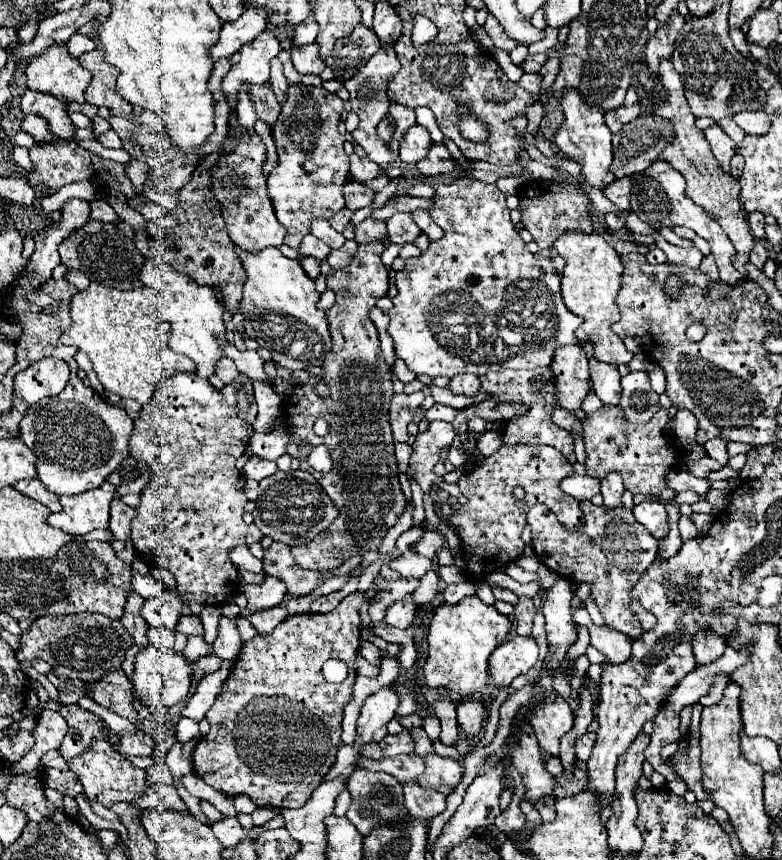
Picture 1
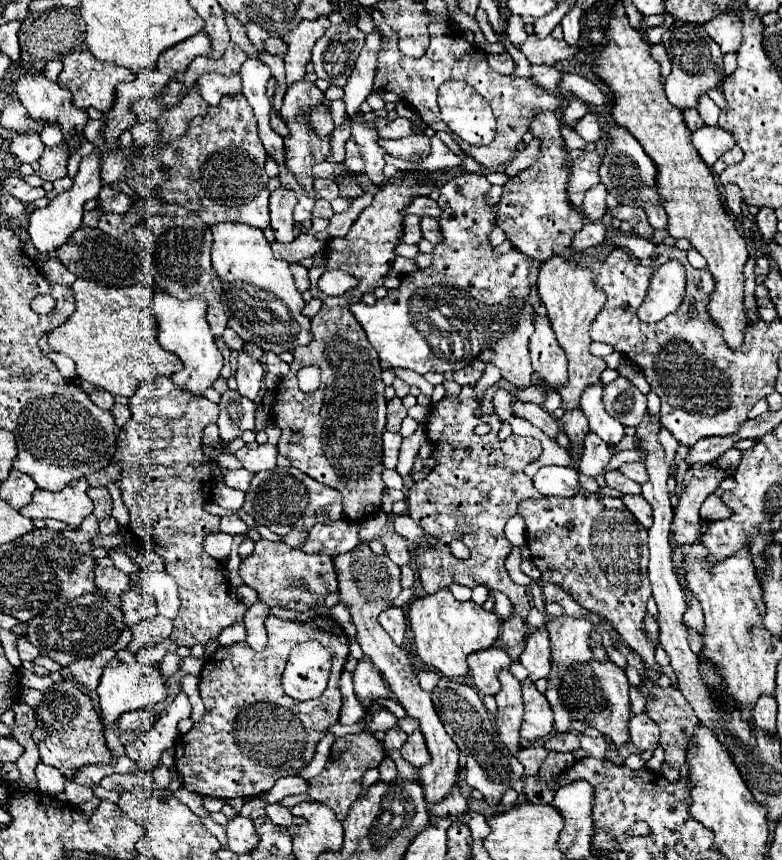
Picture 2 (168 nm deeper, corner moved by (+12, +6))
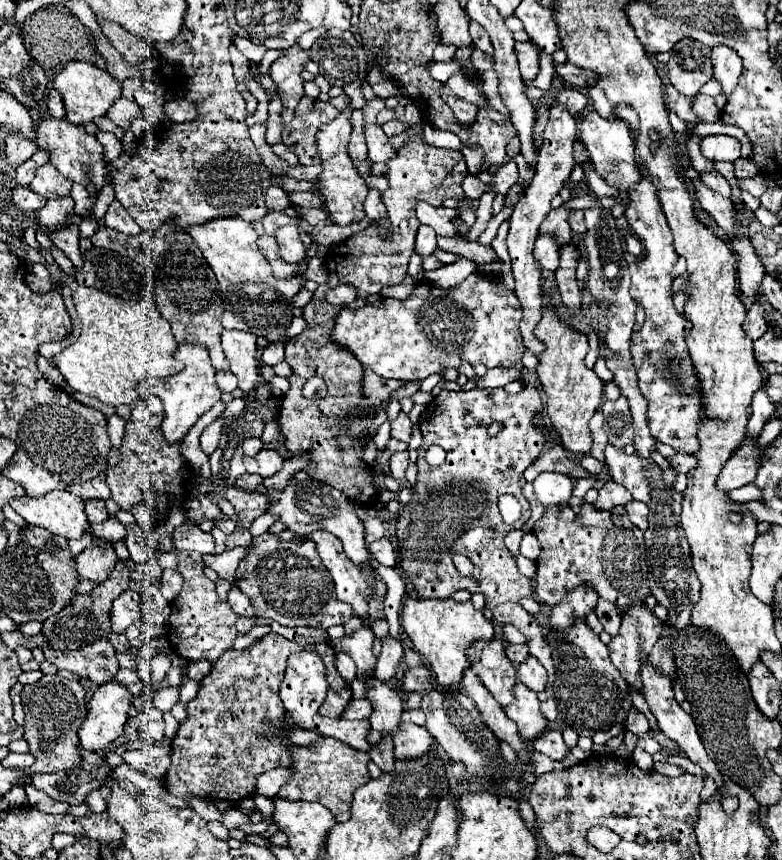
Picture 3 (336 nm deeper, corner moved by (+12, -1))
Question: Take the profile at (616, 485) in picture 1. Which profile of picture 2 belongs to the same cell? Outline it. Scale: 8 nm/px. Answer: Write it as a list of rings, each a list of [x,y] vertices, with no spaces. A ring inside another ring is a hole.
[[[590,430],[588,436],[586,436],[586,440],[584,440],[584,452],[582,452],[582,460],[580,460],[580,472],[586,474],[586,476],[598,478],[602,472],[606,472],[606,466],[608,466],[610,458],[612,458],[612,454],[608,452],[608,444],[602,442]]]

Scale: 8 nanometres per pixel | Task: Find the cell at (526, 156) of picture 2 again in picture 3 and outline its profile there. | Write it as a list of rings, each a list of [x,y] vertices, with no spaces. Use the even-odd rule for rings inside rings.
[[[508,161],[504,165],[500,165],[500,169],[494,173],[494,179],[490,183],[492,191],[506,195],[508,189],[518,181],[518,165],[514,161]]]

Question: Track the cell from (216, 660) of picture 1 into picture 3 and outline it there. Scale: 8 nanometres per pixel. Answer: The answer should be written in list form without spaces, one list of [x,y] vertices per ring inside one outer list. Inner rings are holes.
[[[166,655],[154,657],[154,659],[152,659],[152,679],[150,679],[150,685],[156,687],[160,681],[164,681],[170,667],[172,667],[170,657],[166,657]]]

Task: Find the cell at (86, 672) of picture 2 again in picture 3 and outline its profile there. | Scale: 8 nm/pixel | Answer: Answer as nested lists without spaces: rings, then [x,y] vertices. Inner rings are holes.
[[[96,641],[76,651],[56,651],[52,647],[42,645],[42,651],[46,659],[54,663],[58,669],[76,673],[80,679],[88,679],[92,685],[112,681],[112,677],[120,669],[116,651],[110,641]]]

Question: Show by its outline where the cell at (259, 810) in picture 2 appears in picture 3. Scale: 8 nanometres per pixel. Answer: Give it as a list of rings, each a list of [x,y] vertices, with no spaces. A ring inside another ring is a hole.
[[[228,809],[224,813],[224,825],[228,829],[236,829],[236,827],[240,827],[244,823],[252,823],[252,817],[246,815],[246,813],[242,813],[242,811],[238,811],[238,809]]]

